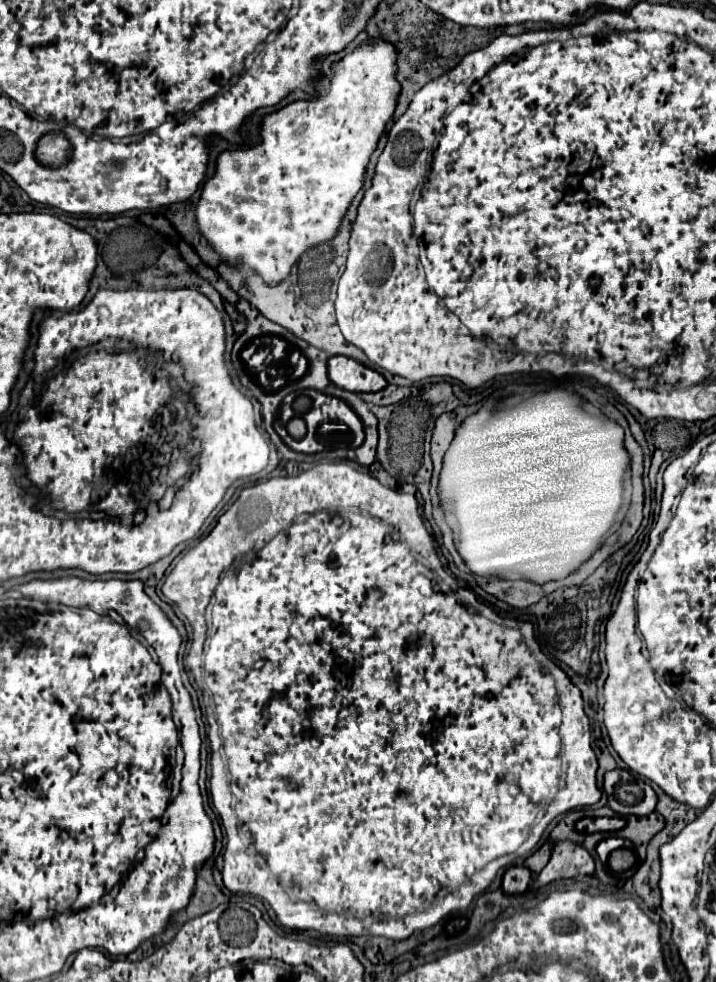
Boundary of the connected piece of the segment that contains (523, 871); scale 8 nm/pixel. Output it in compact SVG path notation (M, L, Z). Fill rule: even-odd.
M509 867L503 874L505 893L523 893L531 883L531 869L527 867Z

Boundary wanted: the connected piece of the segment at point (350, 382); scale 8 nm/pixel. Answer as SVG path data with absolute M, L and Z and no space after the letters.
M343 355L329 359L329 379L337 387L351 393L375 393L387 387L387 381L381 373Z

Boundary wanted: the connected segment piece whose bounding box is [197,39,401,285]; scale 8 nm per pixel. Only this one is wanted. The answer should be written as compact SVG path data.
M381 39L379 43L367 43L365 47L345 55L345 59L325 75L325 81L329 81L329 93L311 101L295 101L267 115L261 125L259 147L223 151L219 155L217 173L203 185L197 203L197 225L229 265L249 265L269 285L275 285L289 275L291 267L303 253L333 239L347 207L363 187L363 173L369 155L375 151L385 123L397 107L401 87L395 79L395 69L397 51L393 45Z

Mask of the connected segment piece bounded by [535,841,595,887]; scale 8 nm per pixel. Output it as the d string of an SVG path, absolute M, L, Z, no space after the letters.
M559 841L553 847L549 863L535 879L535 887L543 887L555 879L591 875L593 871L595 871L595 861L583 845L573 841Z

